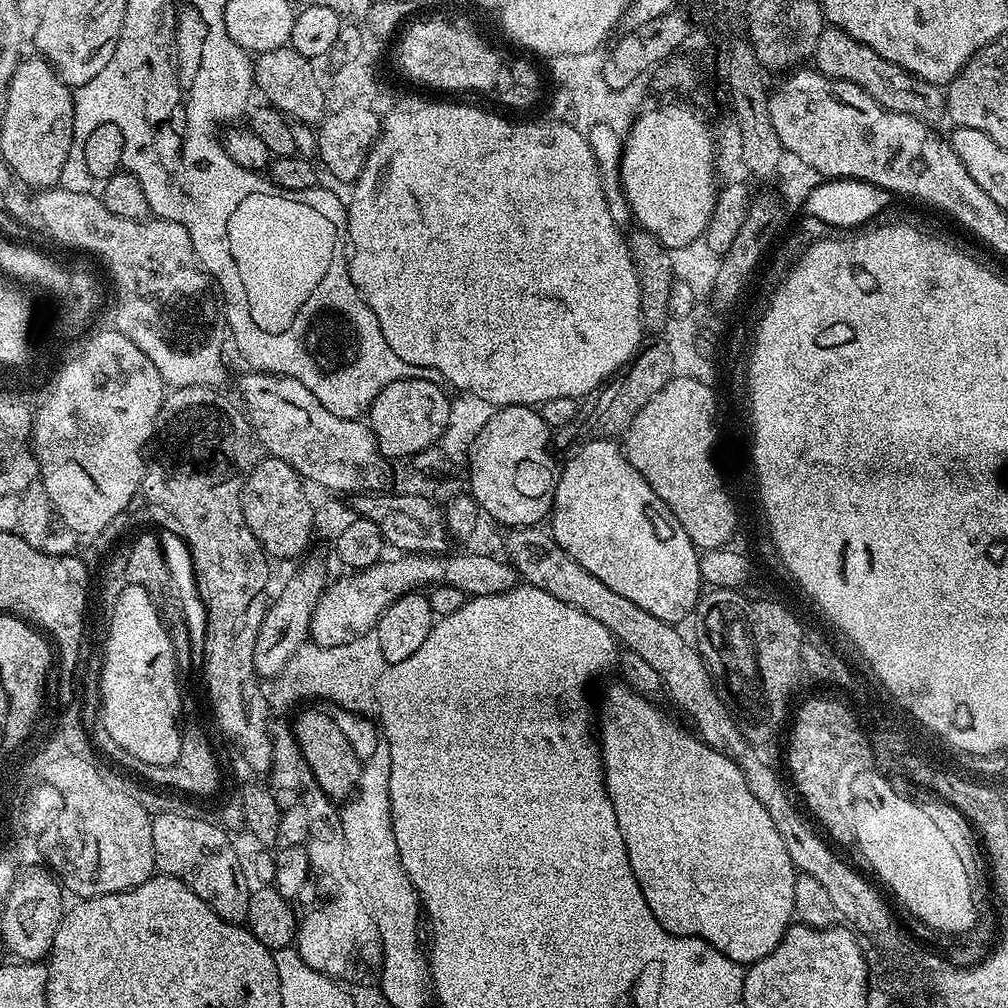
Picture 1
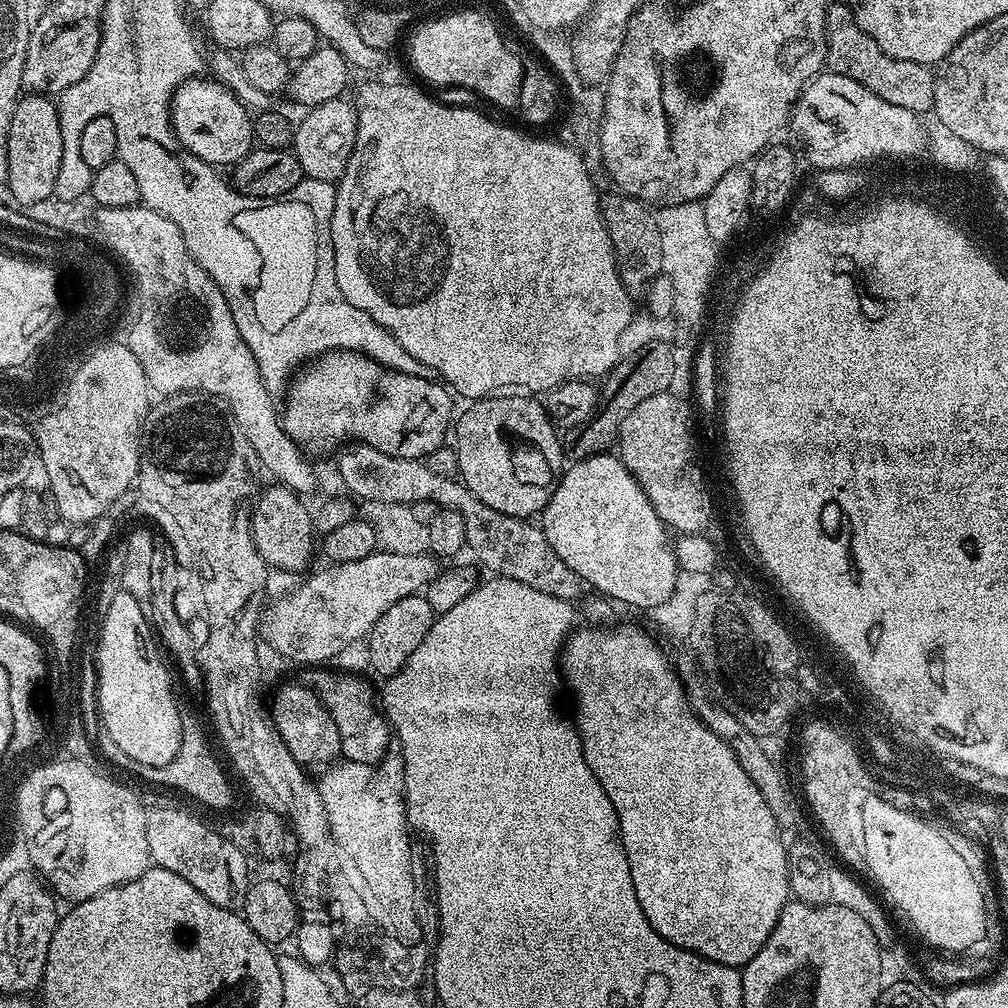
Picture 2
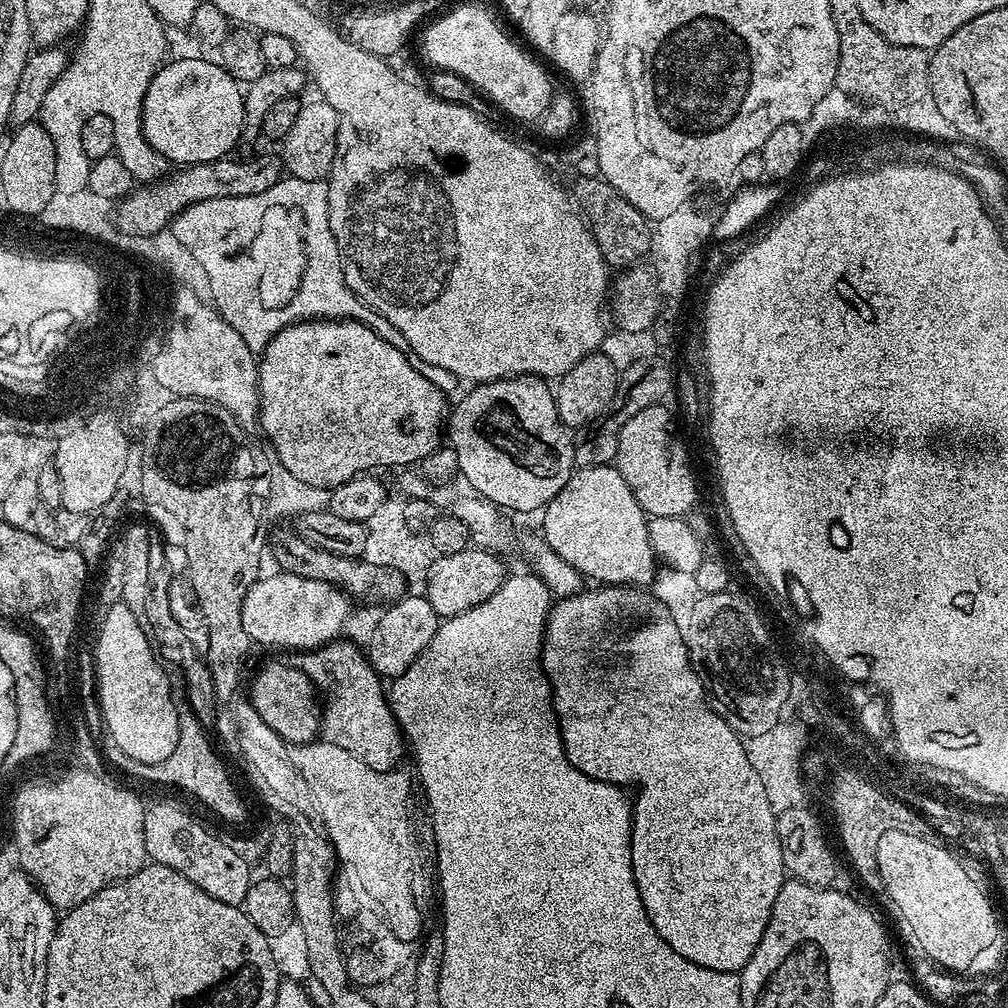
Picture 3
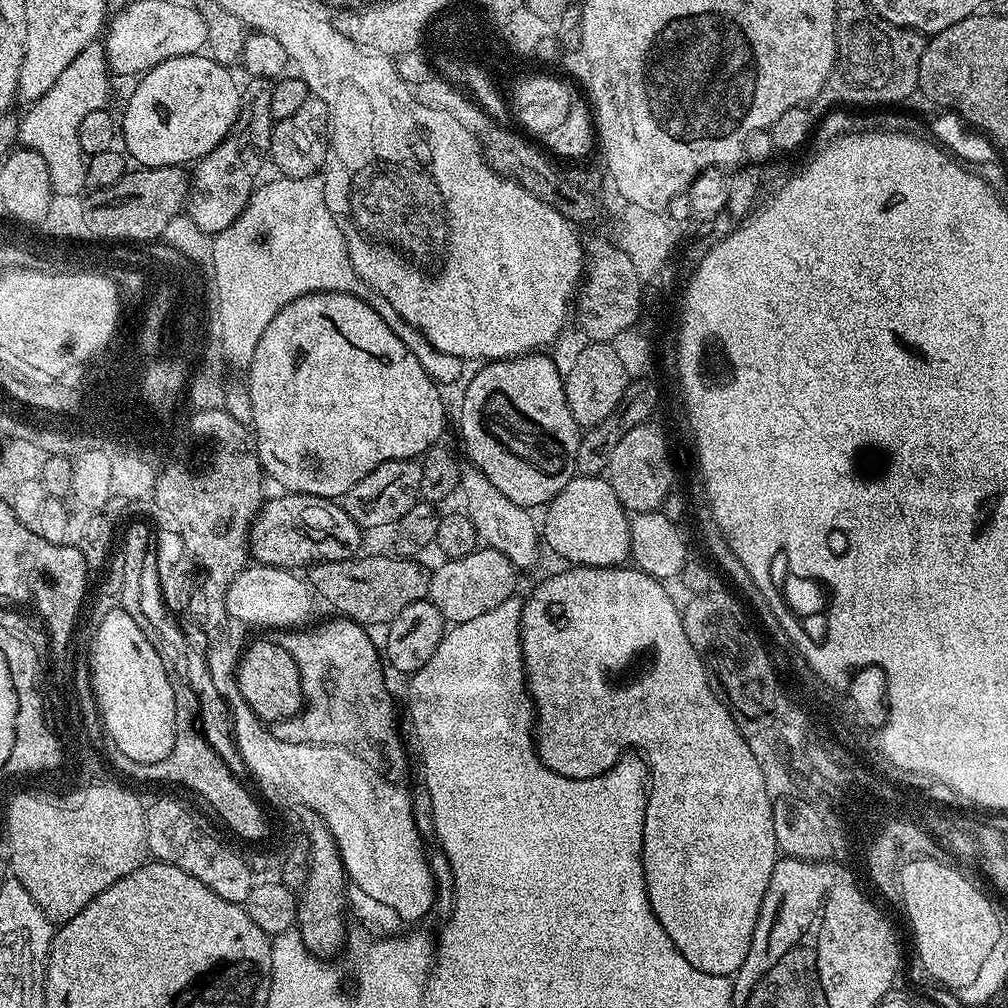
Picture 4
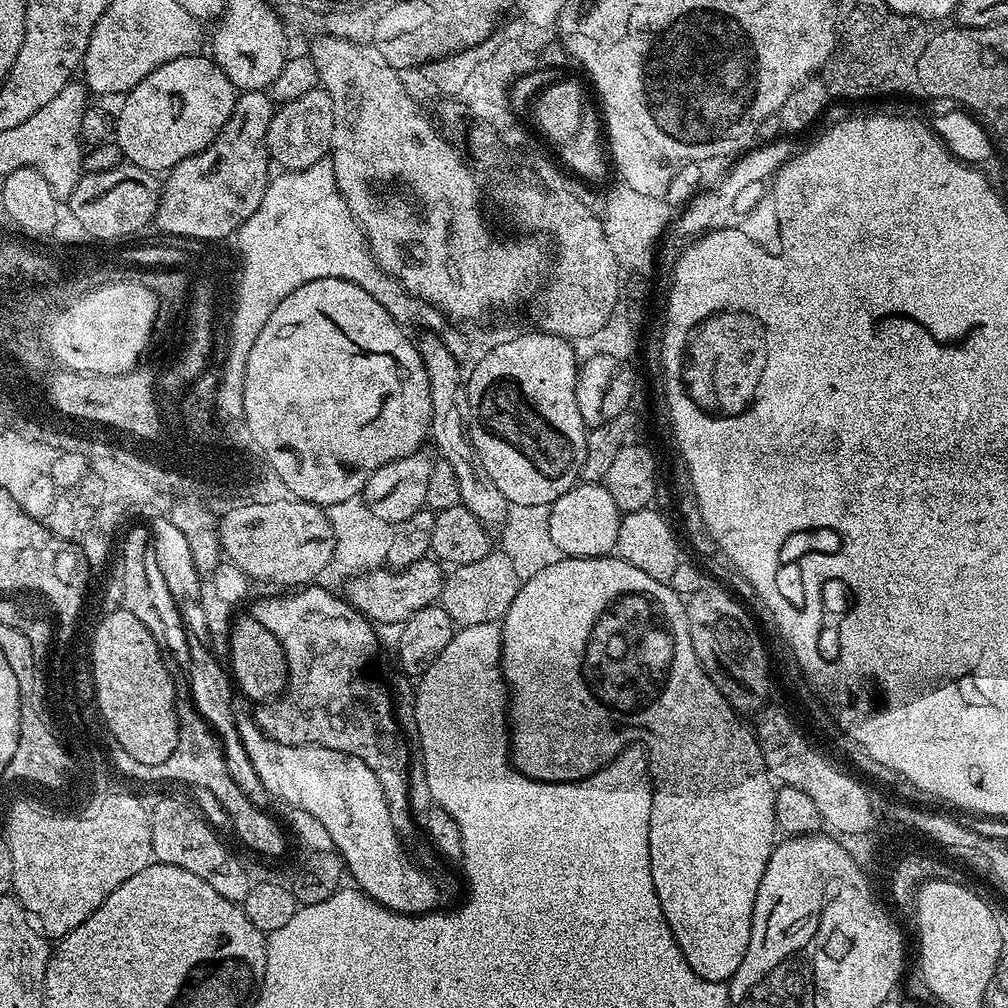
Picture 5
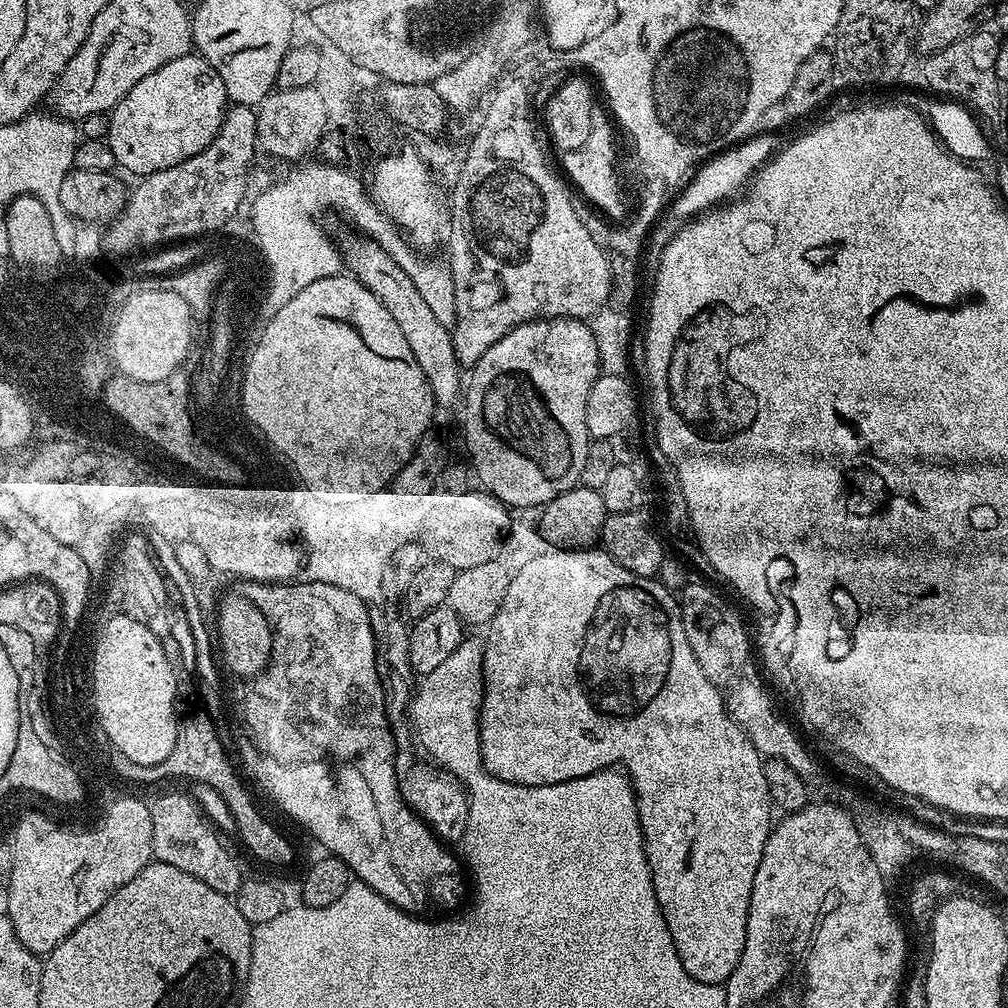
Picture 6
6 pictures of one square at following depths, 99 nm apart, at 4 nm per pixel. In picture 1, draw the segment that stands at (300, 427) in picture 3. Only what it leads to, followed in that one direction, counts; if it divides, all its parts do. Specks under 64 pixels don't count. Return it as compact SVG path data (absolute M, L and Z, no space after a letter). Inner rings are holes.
M421 379L399 380L381 390L368 409L366 420L382 455L418 454L439 441L450 418L450 396L444 390L441 385Z

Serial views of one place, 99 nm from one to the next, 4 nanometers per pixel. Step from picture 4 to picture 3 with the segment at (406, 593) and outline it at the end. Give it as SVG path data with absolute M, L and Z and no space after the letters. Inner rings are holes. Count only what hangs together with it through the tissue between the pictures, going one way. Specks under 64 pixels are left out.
M294 538L280 539L279 548L271 554L271 559L280 563L277 564L279 571L298 574L298 578L314 578L314 582L335 584L345 596L353 601L365 600L368 604L387 606L392 601L400 599L406 592L404 588L406 577L397 569L371 565L363 558L339 556L322 550L310 542L301 542Z

